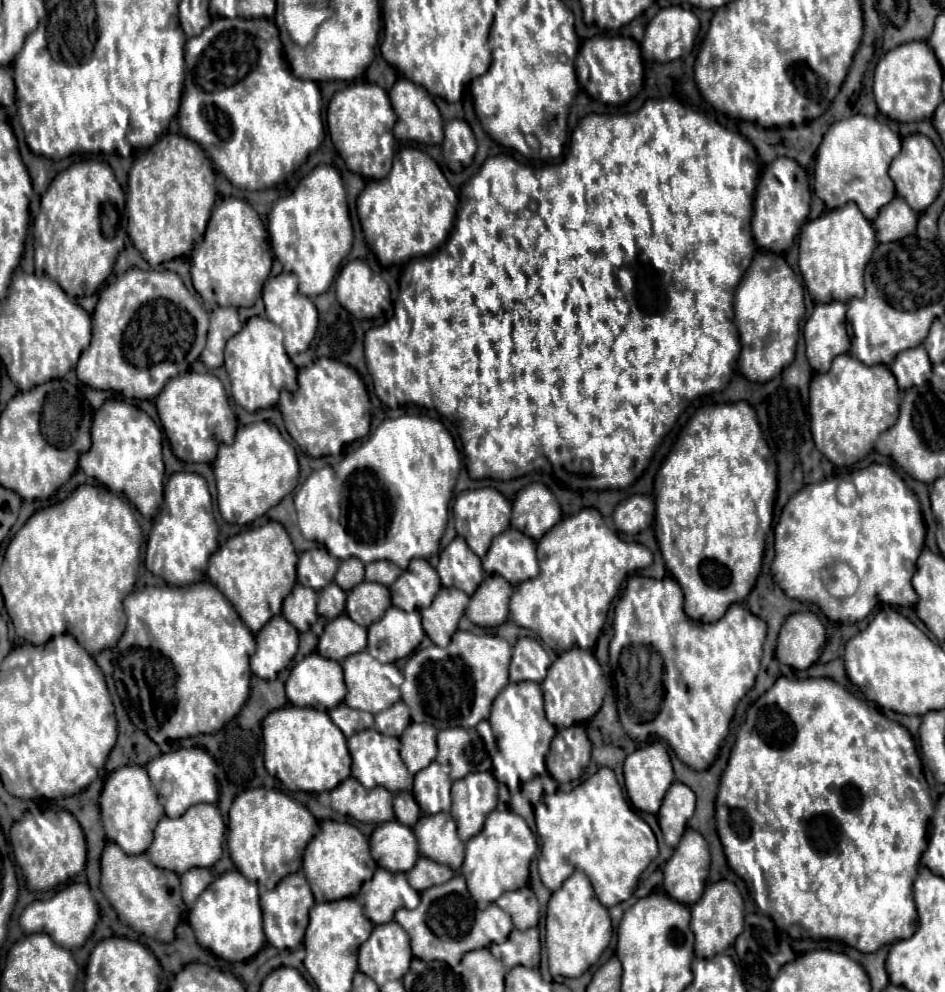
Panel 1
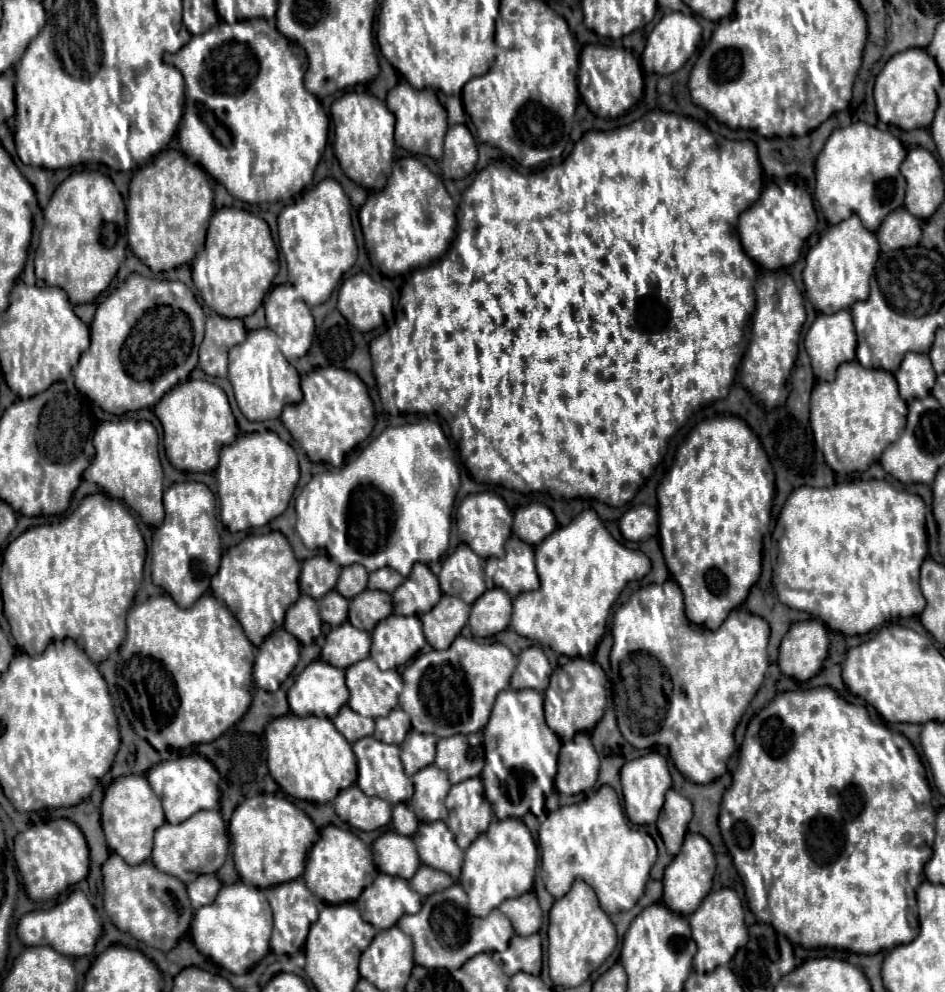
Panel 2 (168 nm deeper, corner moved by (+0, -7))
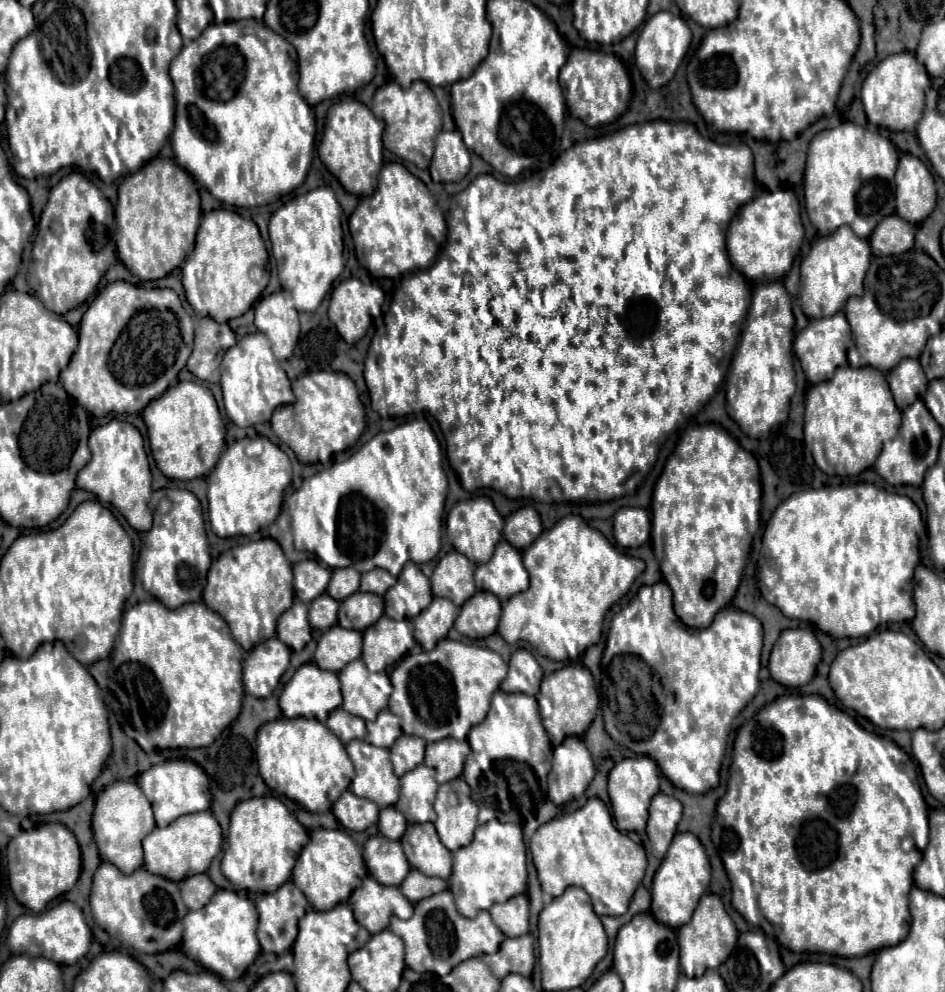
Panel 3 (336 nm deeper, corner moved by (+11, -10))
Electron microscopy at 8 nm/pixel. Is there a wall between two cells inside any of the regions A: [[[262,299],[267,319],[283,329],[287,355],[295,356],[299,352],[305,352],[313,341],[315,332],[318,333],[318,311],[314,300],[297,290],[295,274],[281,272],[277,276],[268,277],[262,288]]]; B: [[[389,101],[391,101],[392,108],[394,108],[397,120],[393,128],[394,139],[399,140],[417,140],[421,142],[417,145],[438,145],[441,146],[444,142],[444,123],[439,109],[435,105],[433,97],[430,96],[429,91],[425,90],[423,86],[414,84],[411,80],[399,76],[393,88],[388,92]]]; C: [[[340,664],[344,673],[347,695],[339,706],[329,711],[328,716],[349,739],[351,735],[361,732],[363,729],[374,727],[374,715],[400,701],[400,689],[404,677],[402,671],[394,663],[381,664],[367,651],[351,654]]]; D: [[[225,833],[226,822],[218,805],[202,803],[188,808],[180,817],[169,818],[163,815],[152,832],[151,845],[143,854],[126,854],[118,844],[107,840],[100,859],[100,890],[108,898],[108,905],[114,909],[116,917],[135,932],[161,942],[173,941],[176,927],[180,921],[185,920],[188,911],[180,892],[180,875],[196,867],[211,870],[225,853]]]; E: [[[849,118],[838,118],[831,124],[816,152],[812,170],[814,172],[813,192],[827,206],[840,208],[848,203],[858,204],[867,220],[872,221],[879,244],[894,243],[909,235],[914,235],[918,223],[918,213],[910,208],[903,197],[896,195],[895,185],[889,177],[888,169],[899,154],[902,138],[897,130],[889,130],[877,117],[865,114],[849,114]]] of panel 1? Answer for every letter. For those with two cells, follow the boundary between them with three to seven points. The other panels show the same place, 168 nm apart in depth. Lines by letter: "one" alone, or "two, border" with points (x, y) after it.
A: one
B: one
C: two, border (344, 700), (350, 707), (373, 715)
D: two, border (143, 853), (157, 867), (174, 871), (179, 875)
E: two, border (896, 195), (877, 212), (873, 221)

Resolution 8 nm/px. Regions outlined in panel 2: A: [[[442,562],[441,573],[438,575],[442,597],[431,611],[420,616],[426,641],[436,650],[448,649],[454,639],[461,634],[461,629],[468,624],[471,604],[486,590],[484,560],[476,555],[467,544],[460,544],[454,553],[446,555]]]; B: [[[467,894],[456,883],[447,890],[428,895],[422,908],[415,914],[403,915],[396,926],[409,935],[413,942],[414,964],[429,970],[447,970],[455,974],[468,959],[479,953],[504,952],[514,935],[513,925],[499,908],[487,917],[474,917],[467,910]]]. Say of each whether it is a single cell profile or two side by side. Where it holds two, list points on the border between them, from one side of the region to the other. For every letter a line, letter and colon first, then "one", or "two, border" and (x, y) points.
A: two, border (442, 594), (451, 594), (470, 604)
B: one

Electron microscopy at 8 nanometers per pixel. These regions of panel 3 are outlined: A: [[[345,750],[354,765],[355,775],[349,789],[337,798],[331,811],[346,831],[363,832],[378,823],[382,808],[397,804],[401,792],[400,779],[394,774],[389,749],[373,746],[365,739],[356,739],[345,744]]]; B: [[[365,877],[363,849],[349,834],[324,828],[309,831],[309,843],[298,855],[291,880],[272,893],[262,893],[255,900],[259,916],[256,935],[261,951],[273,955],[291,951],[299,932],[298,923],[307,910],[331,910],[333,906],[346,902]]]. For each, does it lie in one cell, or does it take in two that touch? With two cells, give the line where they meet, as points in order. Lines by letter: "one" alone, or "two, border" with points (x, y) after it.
A: two, border (348, 789), (359, 797), (371, 799), (381, 808)
B: two, border (291, 880), (302, 894), (310, 907)

